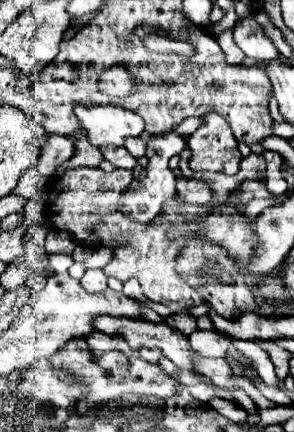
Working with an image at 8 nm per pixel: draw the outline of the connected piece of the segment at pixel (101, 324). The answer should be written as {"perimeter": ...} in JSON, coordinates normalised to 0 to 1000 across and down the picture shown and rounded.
{"perimeter":[[[337,734],[316,748],[316,766],[350,775],[405,775],[446,808],[541,803],[609,854],[656,854],[650,826],[670,817],[650,808],[636,780],[582,766],[568,748],[500,748],[439,734]]]}

